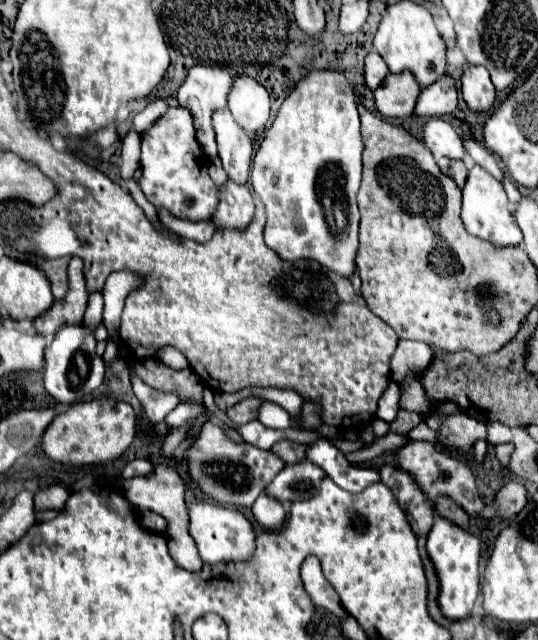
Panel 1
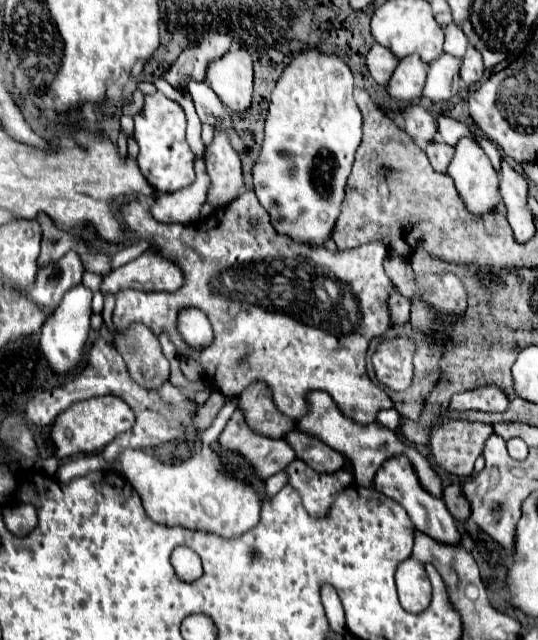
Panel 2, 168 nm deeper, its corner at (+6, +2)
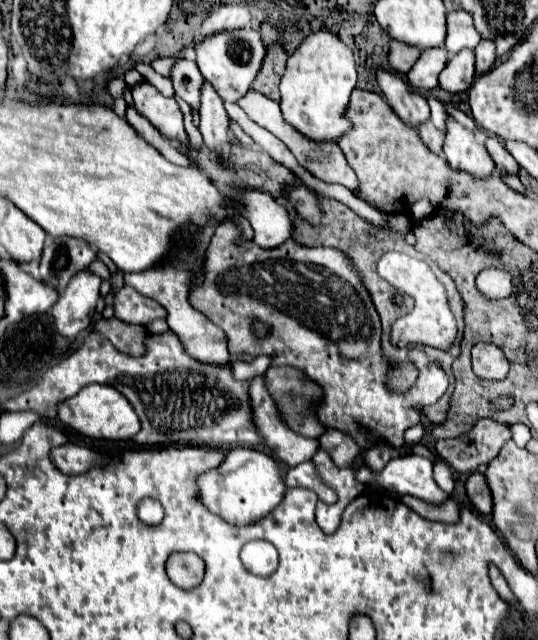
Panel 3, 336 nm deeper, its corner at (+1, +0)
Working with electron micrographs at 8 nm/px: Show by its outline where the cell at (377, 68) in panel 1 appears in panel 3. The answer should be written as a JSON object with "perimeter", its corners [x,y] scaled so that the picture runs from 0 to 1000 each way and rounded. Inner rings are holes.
{"perimeter":[[[736,63],[725,66],[721,100],[725,100],[725,109],[729,113],[755,116],[766,106],[766,100],[777,94],[777,88],[781,88],[781,78],[777,75],[766,75],[766,72],[747,69],[747,66],[736,66]]]}

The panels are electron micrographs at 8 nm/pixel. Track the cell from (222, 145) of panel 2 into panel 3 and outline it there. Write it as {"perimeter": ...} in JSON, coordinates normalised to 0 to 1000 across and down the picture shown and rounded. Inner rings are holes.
{"perimeter":[[[379,128],[375,134],[375,166],[372,166],[372,206],[379,213],[383,231],[394,231],[401,244],[416,238],[428,225],[428,181],[416,169],[416,159],[401,147],[401,141]]]}

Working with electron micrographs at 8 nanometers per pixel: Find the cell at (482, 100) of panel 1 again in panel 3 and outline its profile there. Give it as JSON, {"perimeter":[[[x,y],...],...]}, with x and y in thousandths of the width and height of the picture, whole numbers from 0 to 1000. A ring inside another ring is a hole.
{"perimeter":[[[892,63],[892,69],[881,75],[885,81],[885,116],[900,116],[922,100],[922,84],[918,84],[918,66],[911,63]]]}

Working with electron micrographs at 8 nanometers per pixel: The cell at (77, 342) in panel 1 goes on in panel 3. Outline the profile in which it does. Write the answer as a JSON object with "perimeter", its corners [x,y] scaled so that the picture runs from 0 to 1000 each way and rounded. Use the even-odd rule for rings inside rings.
{"perimeter":[[[156,422],[130,438],[126,450],[93,484],[100,513],[112,525],[138,534],[145,522],[171,506],[178,472],[186,466],[186,444],[190,438],[167,422]]]}

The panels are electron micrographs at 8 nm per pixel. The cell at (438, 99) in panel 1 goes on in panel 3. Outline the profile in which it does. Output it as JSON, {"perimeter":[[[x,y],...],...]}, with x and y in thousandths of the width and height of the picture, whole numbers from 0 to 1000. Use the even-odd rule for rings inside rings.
{"perimeter":[[[866,75],[844,84],[818,113],[814,128],[818,138],[829,141],[833,147],[851,147],[870,141],[881,128],[881,81]]]}

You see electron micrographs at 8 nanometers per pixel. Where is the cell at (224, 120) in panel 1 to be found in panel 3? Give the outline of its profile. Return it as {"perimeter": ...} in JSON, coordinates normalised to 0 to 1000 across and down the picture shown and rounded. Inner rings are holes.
{"perimeter":[[[335,94],[320,106],[320,128],[327,147],[353,163],[357,172],[372,172],[372,138],[379,131],[379,119],[364,106],[361,94]]]}

